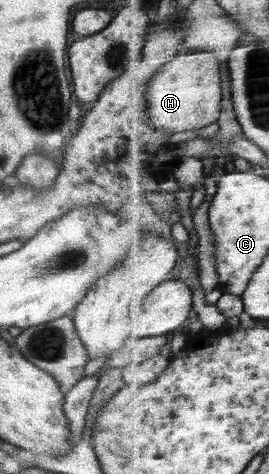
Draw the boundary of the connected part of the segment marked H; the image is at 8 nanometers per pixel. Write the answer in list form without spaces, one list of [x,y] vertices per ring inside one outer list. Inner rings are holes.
[[[213,50],[195,53],[182,51],[175,60],[161,68],[148,90],[148,111],[152,123],[175,133],[199,130],[215,124],[223,114],[221,62],[225,57]]]

